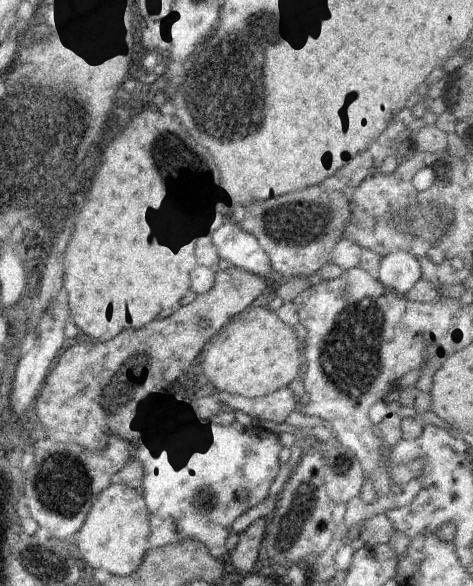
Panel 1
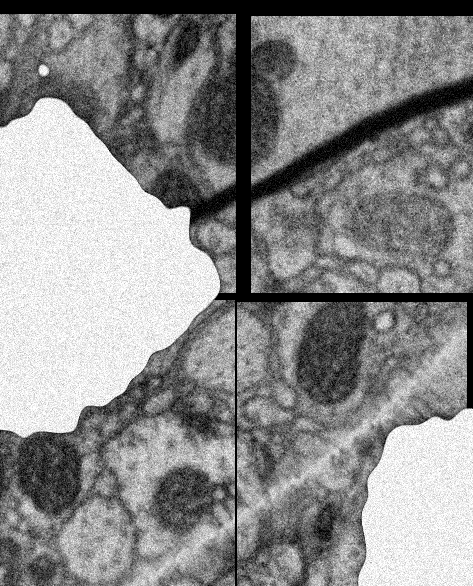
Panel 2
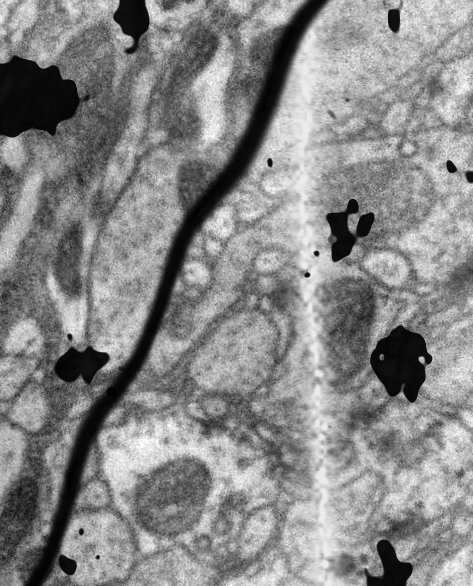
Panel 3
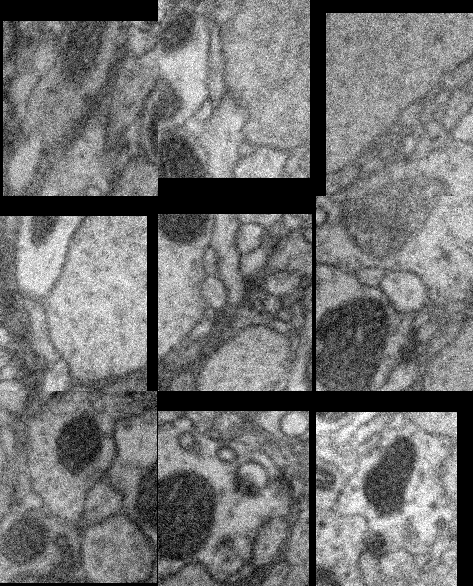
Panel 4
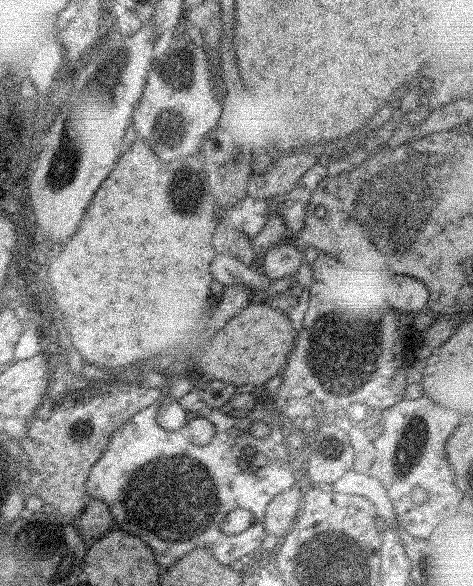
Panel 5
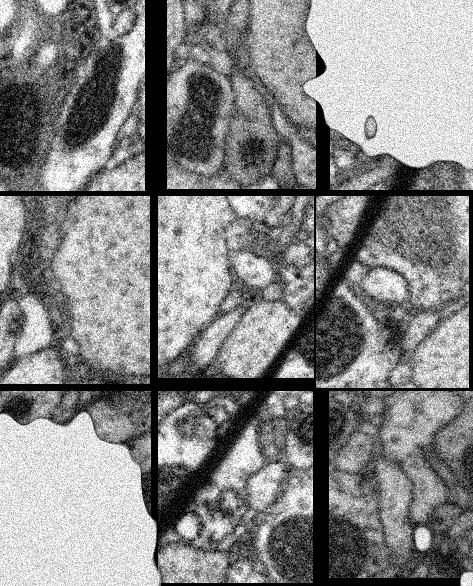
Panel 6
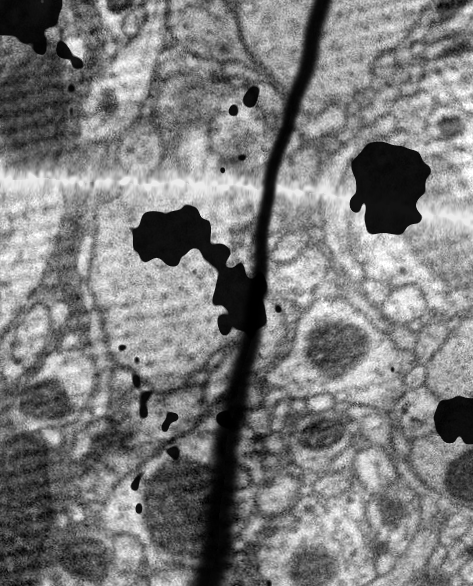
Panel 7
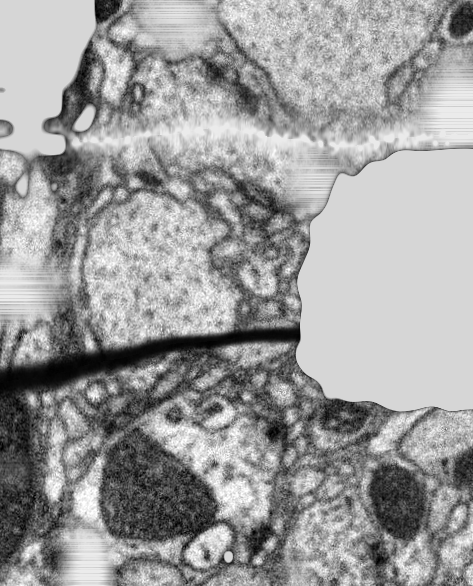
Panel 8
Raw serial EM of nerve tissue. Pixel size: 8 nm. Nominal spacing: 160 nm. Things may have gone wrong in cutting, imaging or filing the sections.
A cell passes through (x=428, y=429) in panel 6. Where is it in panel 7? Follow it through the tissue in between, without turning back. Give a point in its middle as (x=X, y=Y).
(x=419, y=412)

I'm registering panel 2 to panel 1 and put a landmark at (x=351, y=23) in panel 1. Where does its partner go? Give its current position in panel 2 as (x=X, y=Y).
(x=371, y=66)

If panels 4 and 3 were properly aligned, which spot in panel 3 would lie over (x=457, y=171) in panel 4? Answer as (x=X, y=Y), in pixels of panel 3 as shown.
(x=439, y=145)

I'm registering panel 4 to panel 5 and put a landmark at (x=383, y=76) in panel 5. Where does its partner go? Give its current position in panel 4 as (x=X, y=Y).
(x=393, y=89)

